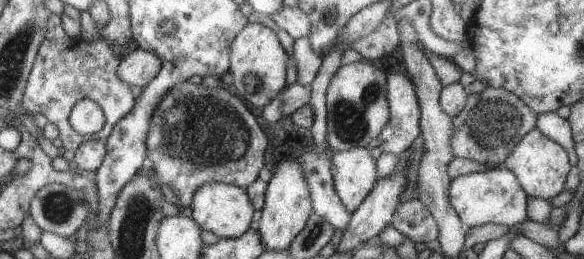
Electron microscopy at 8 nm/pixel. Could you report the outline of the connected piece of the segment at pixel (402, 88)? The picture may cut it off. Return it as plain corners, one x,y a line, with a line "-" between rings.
406,72
386,74
386,84
390,118
377,136
378,147
381,152
401,156
420,134
419,106
414,84

